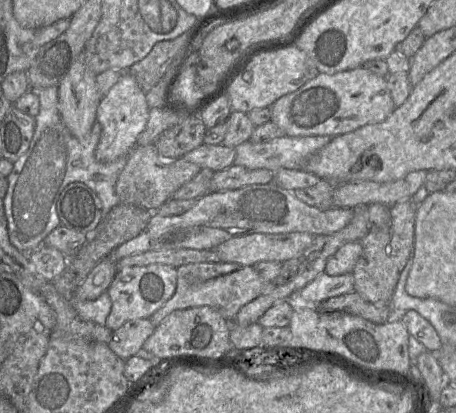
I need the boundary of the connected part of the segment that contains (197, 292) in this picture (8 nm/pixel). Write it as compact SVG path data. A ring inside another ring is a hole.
M191 263L177 270L176 289L173 296L149 320L156 327L175 310L208 306L233 322L239 310L247 303L273 290L273 282L262 280L252 266L233 263Z

